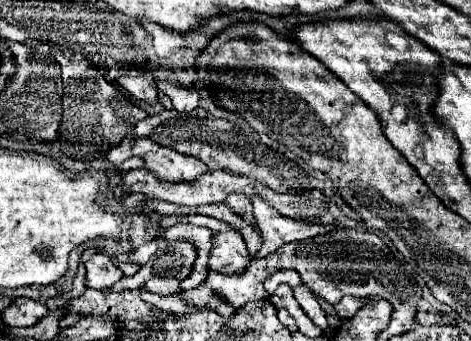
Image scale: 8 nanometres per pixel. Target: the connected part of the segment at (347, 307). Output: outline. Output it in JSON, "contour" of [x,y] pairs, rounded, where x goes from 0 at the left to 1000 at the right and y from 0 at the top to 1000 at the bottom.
{"contour":[[[732,868],[715,897],[711,897],[711,915],[724,927],[724,933],[745,933],[766,897],[775,891],[771,874],[754,874],[754,868]]]}

